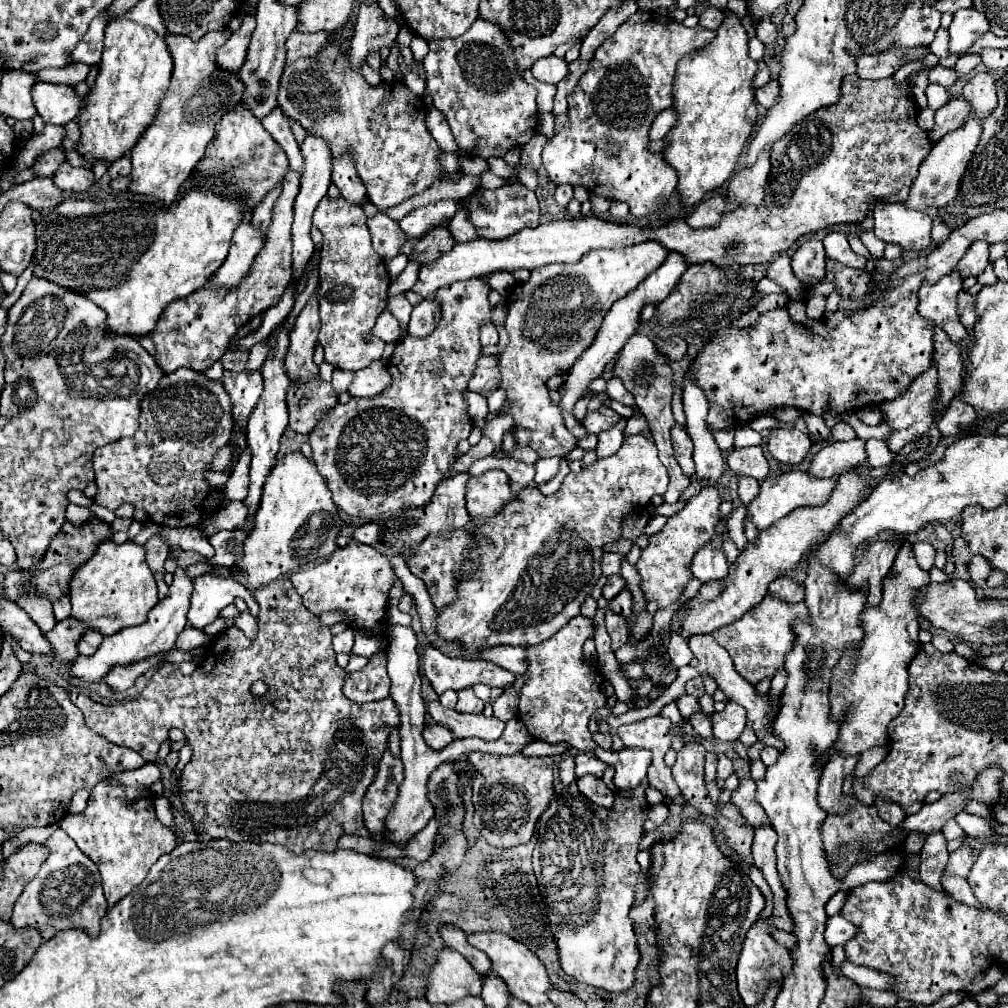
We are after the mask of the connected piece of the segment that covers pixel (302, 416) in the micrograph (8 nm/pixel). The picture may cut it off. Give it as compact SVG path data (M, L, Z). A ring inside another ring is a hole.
M313 378L307 384L291 384L287 392L289 406L289 428L297 434L307 436L317 420L325 416L337 404L337 394L329 382Z

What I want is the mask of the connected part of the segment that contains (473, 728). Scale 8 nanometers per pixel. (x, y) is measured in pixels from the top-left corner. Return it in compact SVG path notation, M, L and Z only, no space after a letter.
M439 700L429 704L429 714L433 722L447 726L457 738L477 736L483 740L497 740L505 730L505 722L495 716L485 718L483 714L459 714L455 710L443 708Z

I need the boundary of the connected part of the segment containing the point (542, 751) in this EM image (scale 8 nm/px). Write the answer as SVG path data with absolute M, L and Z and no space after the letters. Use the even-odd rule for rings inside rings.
M533 740L527 750L523 750L525 756L557 756L557 754L565 754L567 748L563 744L557 744L557 746L547 746L545 742L539 742L539 740Z

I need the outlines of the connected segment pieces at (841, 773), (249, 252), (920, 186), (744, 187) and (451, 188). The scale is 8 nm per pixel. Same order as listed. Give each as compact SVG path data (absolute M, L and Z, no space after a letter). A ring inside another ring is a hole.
M833 754L829 756L829 764L823 770L823 776L819 780L819 790L817 790L817 802L821 804L821 808L825 808L825 812L849 812L849 808L845 808L845 798L843 798L843 780L845 776L853 774L855 764L859 762L859 756L841 756L841 754Z
M249 222L241 224L237 228L237 232L233 234L233 244L229 248L229 256L225 258L225 264L211 278L211 284L221 284L221 286L239 284L247 276L253 258L261 250L263 238L265 236L261 236L261 232L257 232L253 228L253 224L249 224Z
M967 118L965 126L959 128L957 132L951 132L949 136L945 136L943 140L939 140L929 156L923 160L923 164L919 166L919 174L913 180L909 198L905 200L905 204L909 208L915 210L929 210L929 208L941 208L945 204L949 204L951 200L955 200L959 184L961 184L961 176L965 174L965 168L973 156L973 150L979 144L979 136L981 136L981 128L983 120L975 120L975 118Z
M765 148L765 152L761 152L761 156L757 158L755 164L739 170L727 186L727 200L729 202L737 202L737 204L761 204L765 198L765 186L767 186L767 176L771 170L771 162L769 162L769 150Z
M463 176L457 182L437 182L435 186L431 186L429 190L411 196L409 200L405 200L401 206L389 208L385 214L393 220L401 220L403 216L407 216L411 210L421 208L421 206L429 206L435 204L439 200L455 200L461 202L463 198L467 198L475 188L479 186L479 178L477 176Z

